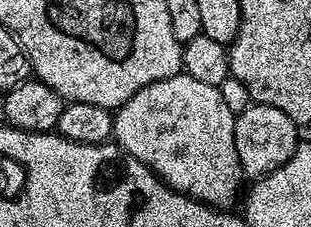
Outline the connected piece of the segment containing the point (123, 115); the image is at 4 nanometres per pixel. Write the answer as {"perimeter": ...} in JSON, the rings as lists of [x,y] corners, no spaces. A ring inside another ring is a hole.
{"perimeter":[[[185,73],[173,75],[164,81],[156,81],[152,85],[144,85],[140,93],[133,95],[123,107],[113,112],[113,142],[117,143],[129,158],[153,169],[173,191],[199,199],[210,207],[233,208],[237,199],[239,202],[244,176],[233,136],[236,111],[230,108],[229,101],[222,93],[219,88],[204,85],[204,81],[196,81],[196,77]]]}

